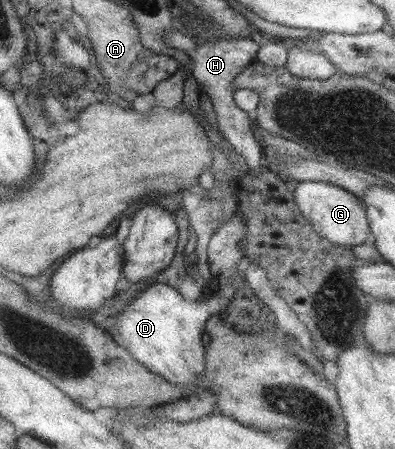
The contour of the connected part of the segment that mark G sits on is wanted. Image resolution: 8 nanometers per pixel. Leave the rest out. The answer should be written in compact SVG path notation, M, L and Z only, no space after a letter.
M300 181L293 190L293 199L311 226L322 237L336 246L358 245L371 235L362 200L350 191L328 182Z

